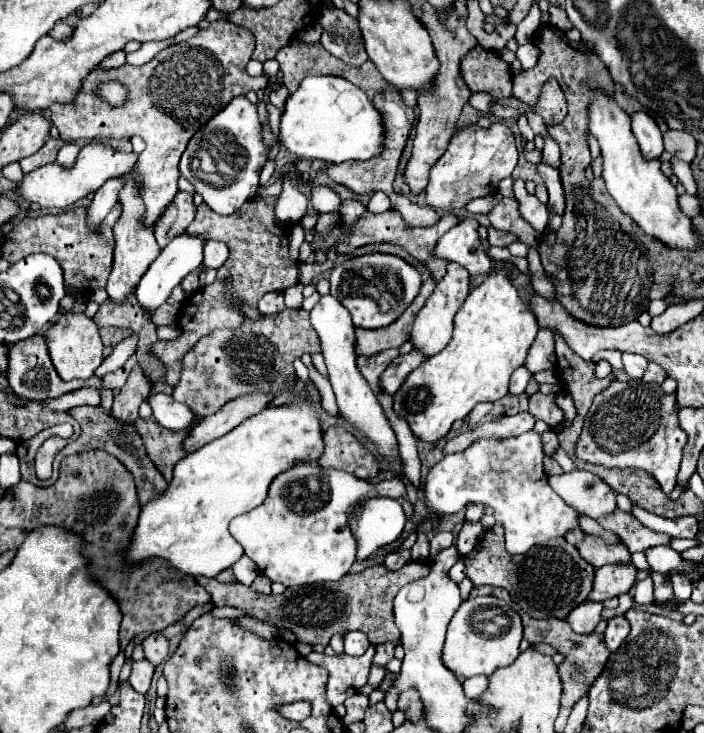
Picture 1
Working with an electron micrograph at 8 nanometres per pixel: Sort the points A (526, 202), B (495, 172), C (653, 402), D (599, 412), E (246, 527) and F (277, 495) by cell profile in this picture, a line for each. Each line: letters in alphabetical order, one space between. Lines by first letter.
A
B
C D
E F

